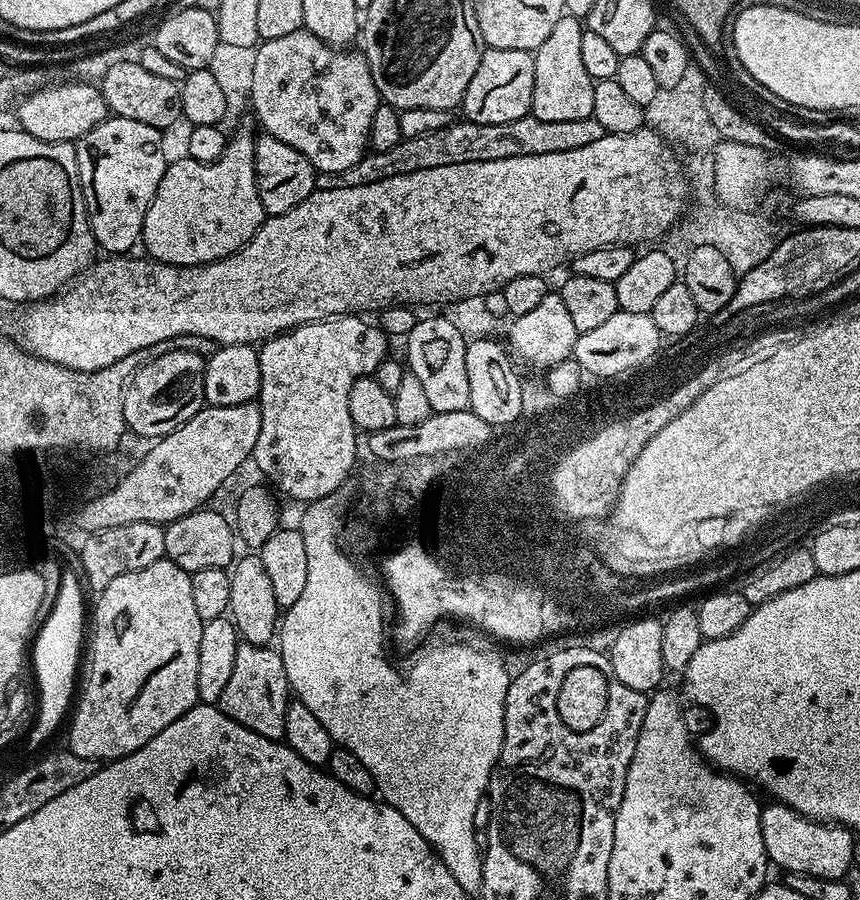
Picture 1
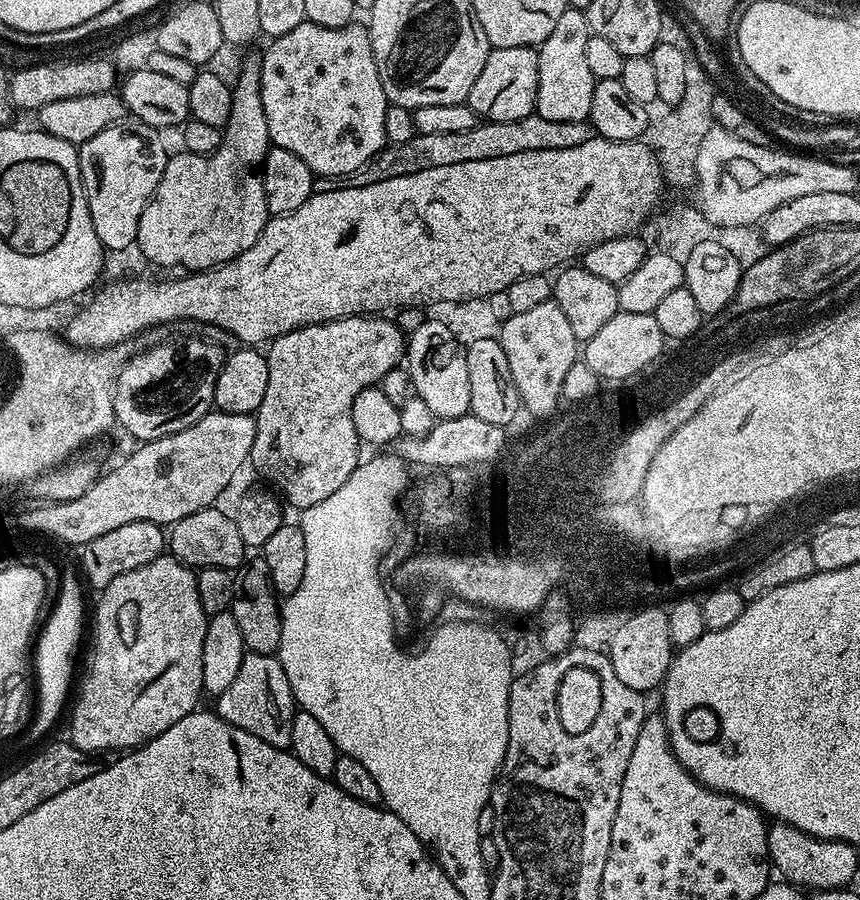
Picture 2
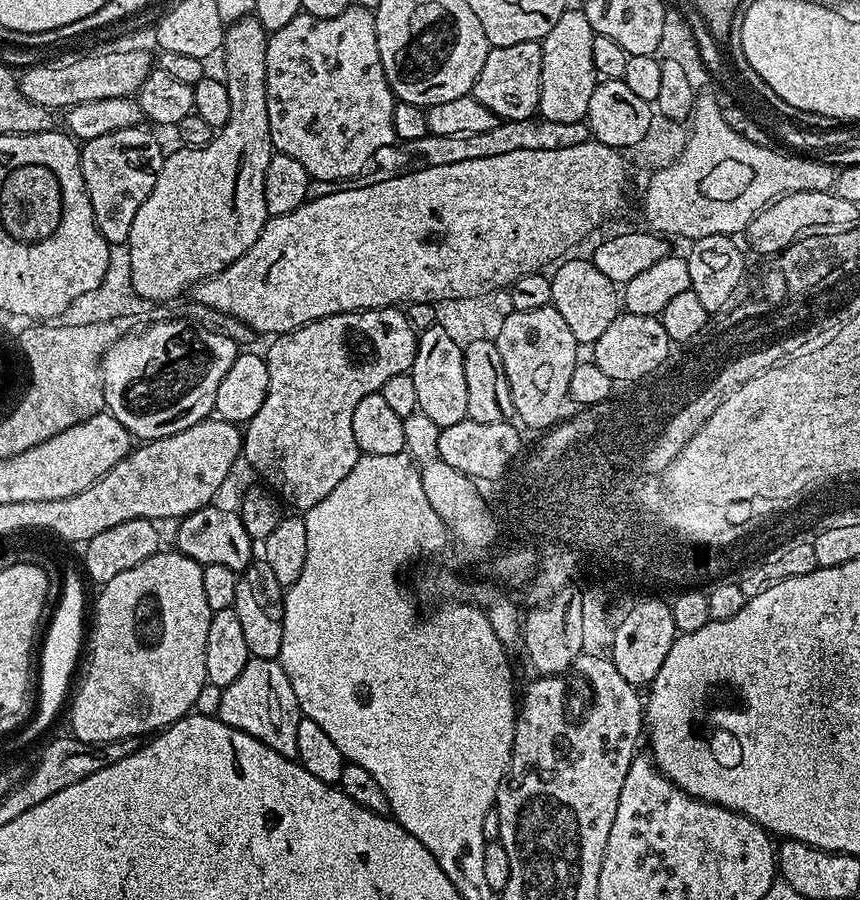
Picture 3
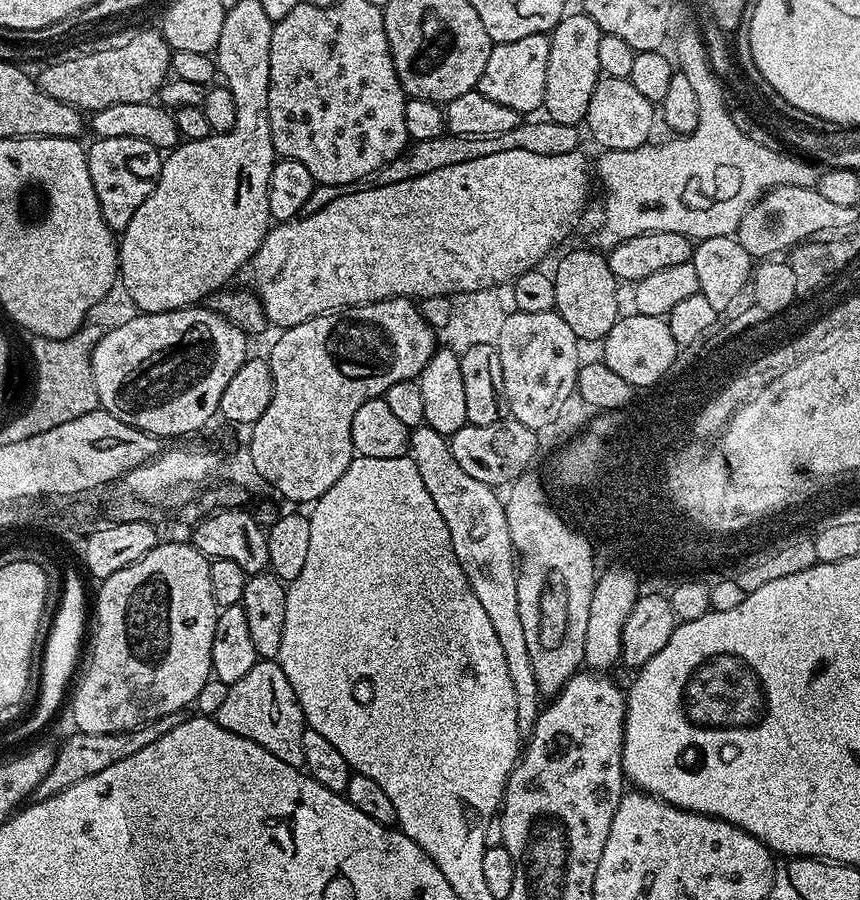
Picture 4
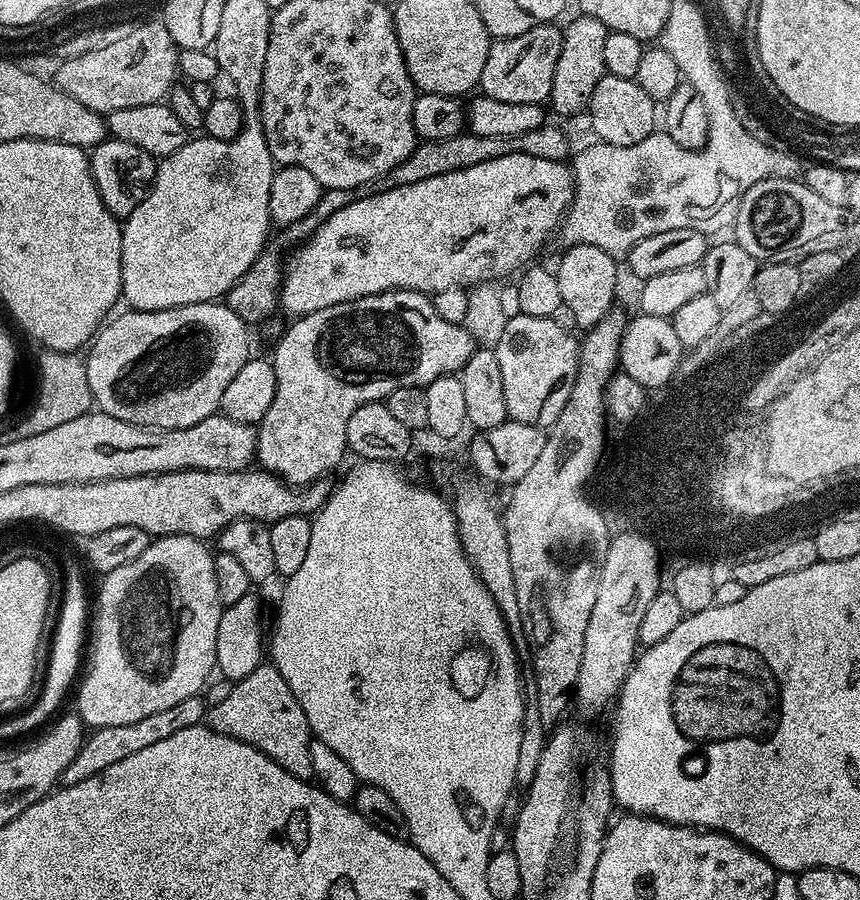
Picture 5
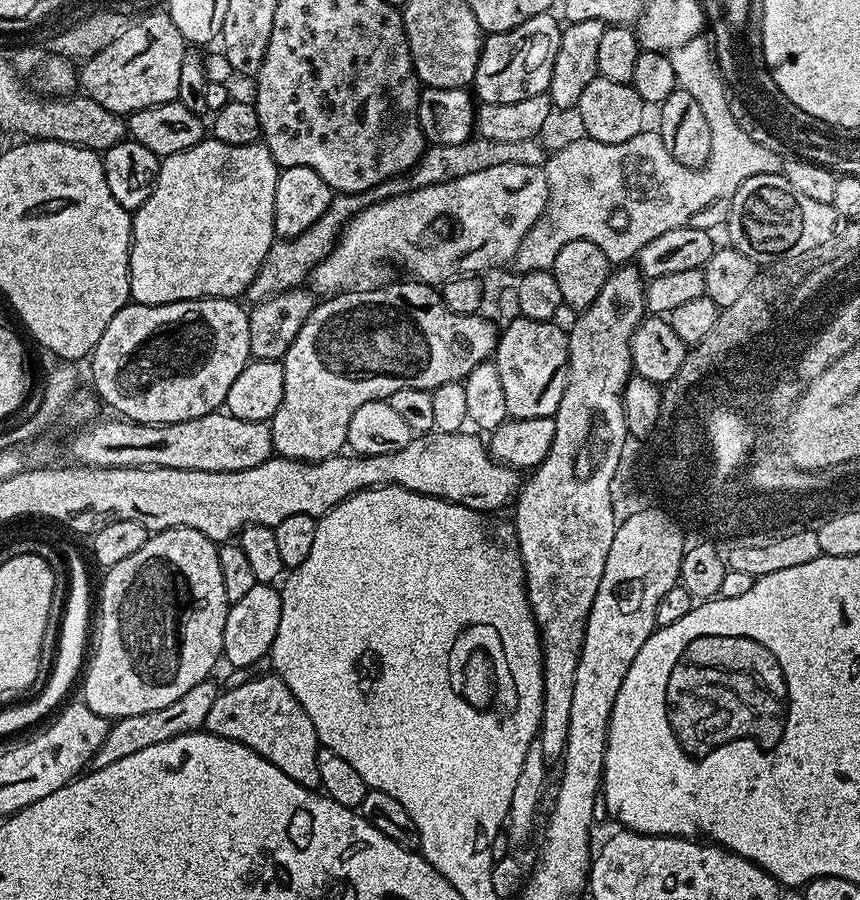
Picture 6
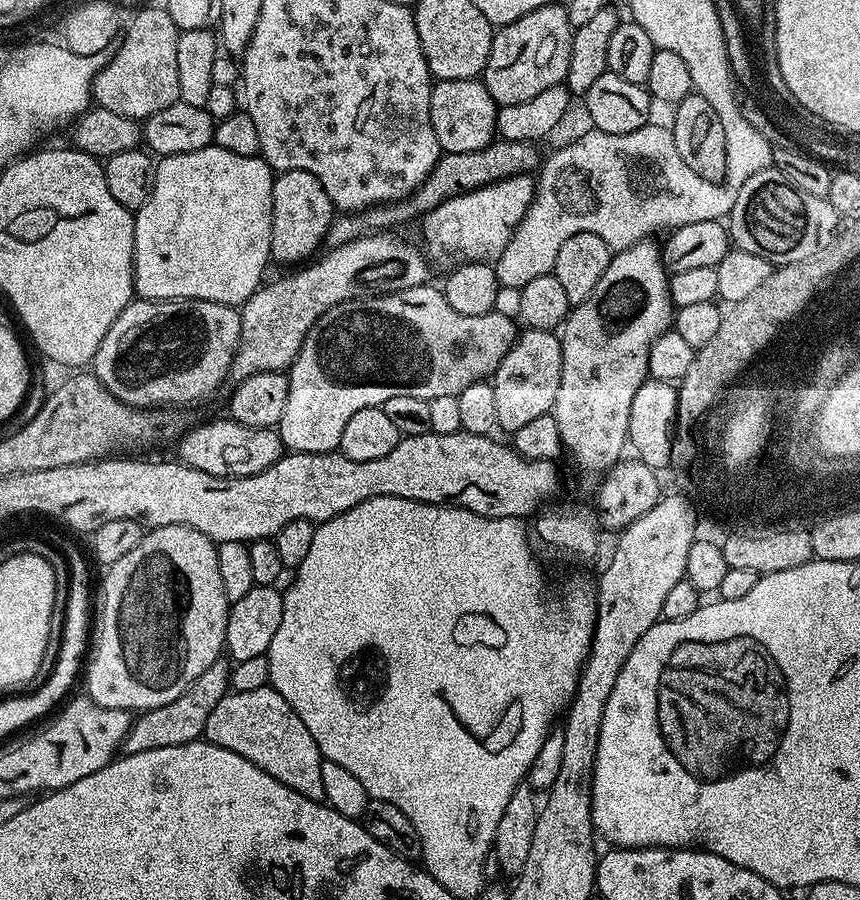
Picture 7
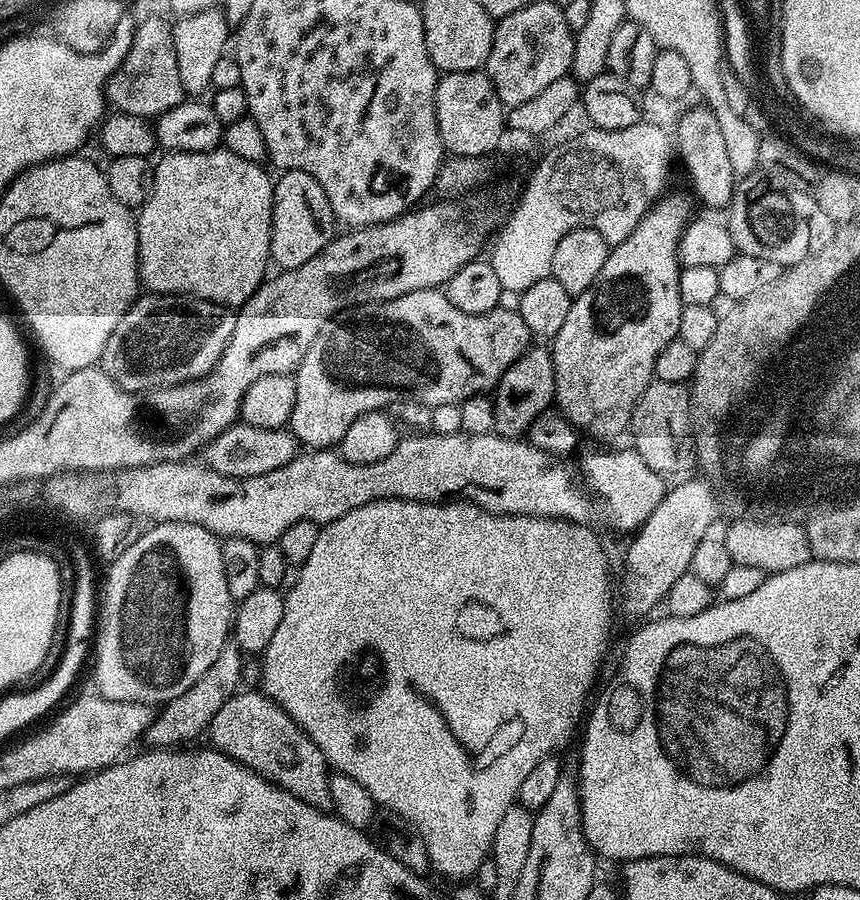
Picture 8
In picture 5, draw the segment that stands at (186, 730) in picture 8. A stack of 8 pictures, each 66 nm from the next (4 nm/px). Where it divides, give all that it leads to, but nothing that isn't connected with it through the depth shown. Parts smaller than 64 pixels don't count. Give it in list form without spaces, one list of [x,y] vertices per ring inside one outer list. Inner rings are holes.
[[[191,696],[178,706],[170,706],[170,710],[158,710],[158,714],[150,714],[139,722],[129,722],[127,726],[106,726],[89,731],[84,737],[84,744],[74,754],[74,760],[66,770],[62,770],[60,784],[77,784],[86,782],[86,778],[94,778],[106,766],[114,766],[114,762],[122,762],[122,758],[130,758],[130,754],[138,754],[138,750],[146,750],[146,746],[155,746],[162,738],[170,738],[170,734],[178,734],[178,730],[186,730],[190,726],[201,723],[206,716],[206,704],[200,696]]]

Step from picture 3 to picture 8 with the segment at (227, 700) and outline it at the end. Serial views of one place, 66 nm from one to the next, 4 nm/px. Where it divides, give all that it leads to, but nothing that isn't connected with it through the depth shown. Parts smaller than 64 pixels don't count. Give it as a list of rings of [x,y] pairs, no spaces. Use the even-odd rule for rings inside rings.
[[[241,690],[214,714],[206,733],[211,747],[216,751],[234,758],[242,766],[257,772],[274,786],[294,794],[294,798],[302,798],[310,806],[323,812],[329,811],[332,806],[330,798],[330,765],[328,760],[314,746],[314,742],[278,706],[265,696],[263,691],[247,692]]]

